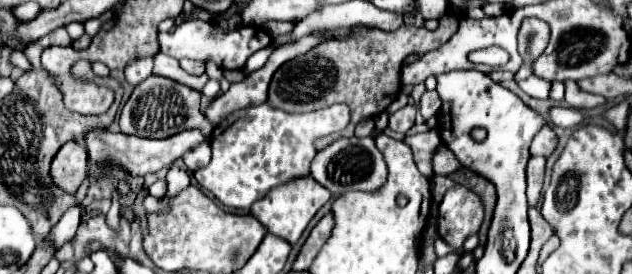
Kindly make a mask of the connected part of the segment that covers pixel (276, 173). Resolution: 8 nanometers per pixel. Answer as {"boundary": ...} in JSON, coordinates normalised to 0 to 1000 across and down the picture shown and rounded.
{"boundary":[[[422,376],[407,383],[407,391],[391,391],[381,405],[372,405],[362,434],[356,434],[350,456],[343,456],[334,485],[334,544],[337,544],[337,580],[328,609],[309,624],[312,668],[334,697],[350,748],[356,755],[372,755],[372,763],[394,763],[403,734],[410,734],[429,682],[438,682],[445,668],[454,668],[467,646],[483,646],[489,639],[489,602],[498,573],[498,536],[495,515],[533,485],[546,471],[552,449],[552,391],[549,383],[524,383],[505,405],[492,412],[476,412],[476,420],[460,420],[441,398],[426,391]]]}

